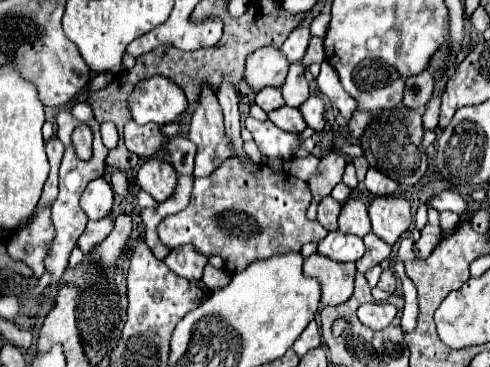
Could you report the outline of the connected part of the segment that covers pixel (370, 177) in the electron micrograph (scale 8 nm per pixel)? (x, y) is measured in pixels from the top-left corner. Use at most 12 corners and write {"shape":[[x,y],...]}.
{"shape":[[375,168],[367,170],[365,188],[373,196],[391,196],[399,184]]}

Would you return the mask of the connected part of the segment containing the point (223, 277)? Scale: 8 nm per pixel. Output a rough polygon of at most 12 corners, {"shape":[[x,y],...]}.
{"shape":[[207,264],[201,280],[219,290],[231,280],[225,270]]}

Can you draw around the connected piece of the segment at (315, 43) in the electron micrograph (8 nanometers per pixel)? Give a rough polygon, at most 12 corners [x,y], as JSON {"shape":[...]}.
{"shape":[[311,38],[301,62],[305,66],[323,62],[323,40]]}

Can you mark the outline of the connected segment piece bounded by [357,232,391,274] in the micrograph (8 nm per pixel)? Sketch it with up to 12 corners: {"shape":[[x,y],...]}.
{"shape":[[369,232],[357,270],[365,274],[389,258],[391,246]]}

